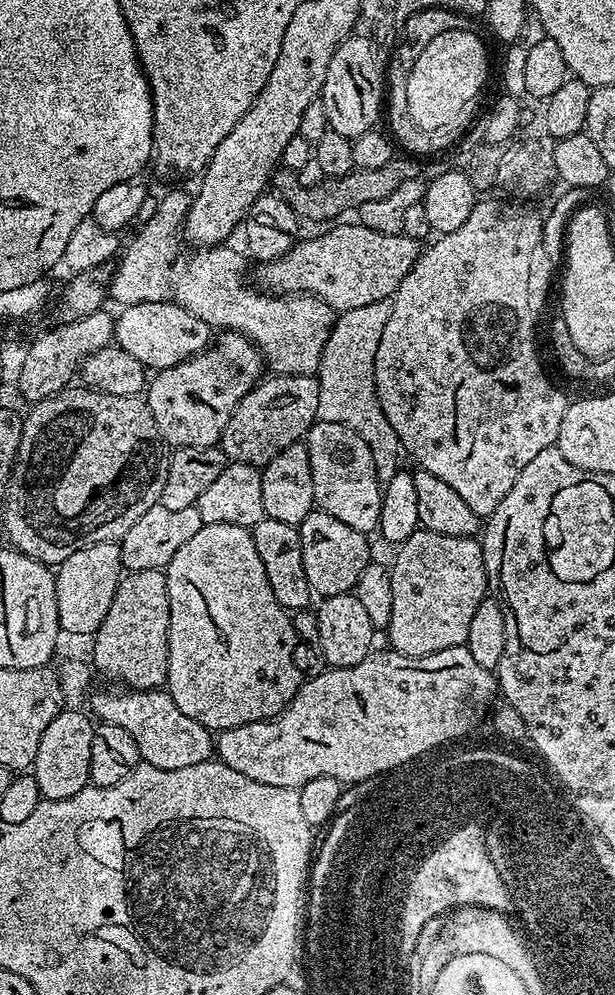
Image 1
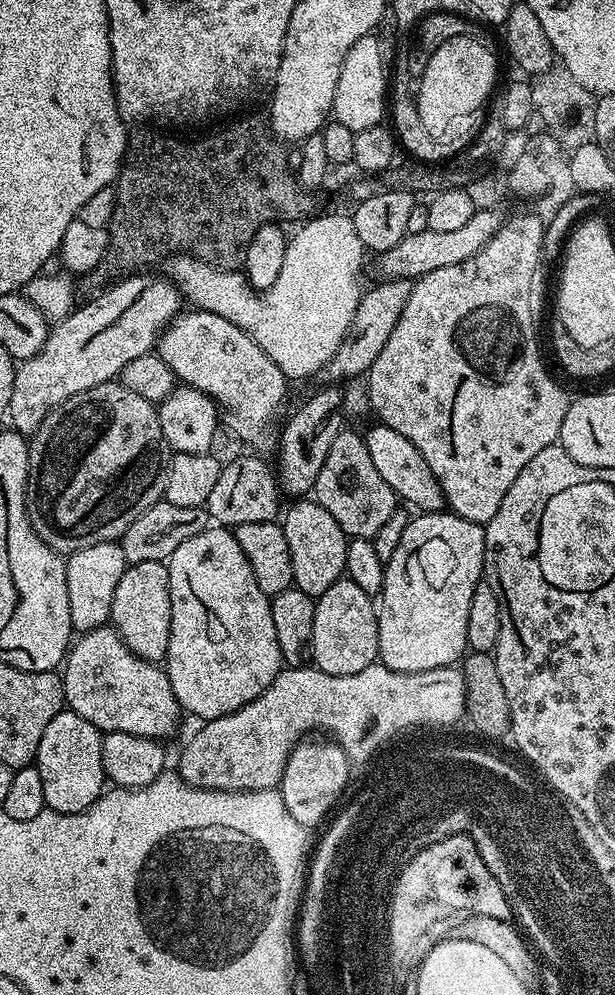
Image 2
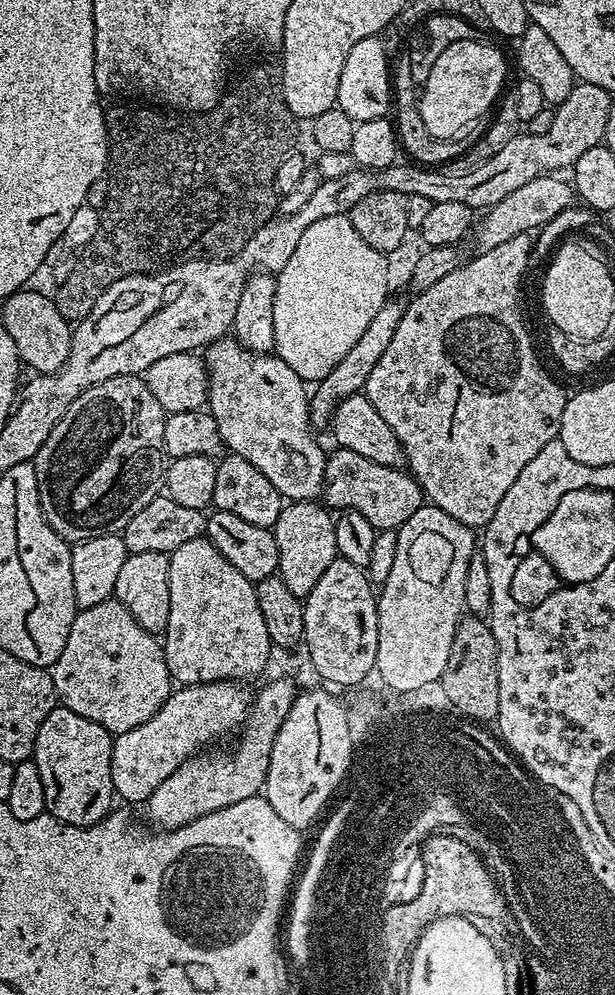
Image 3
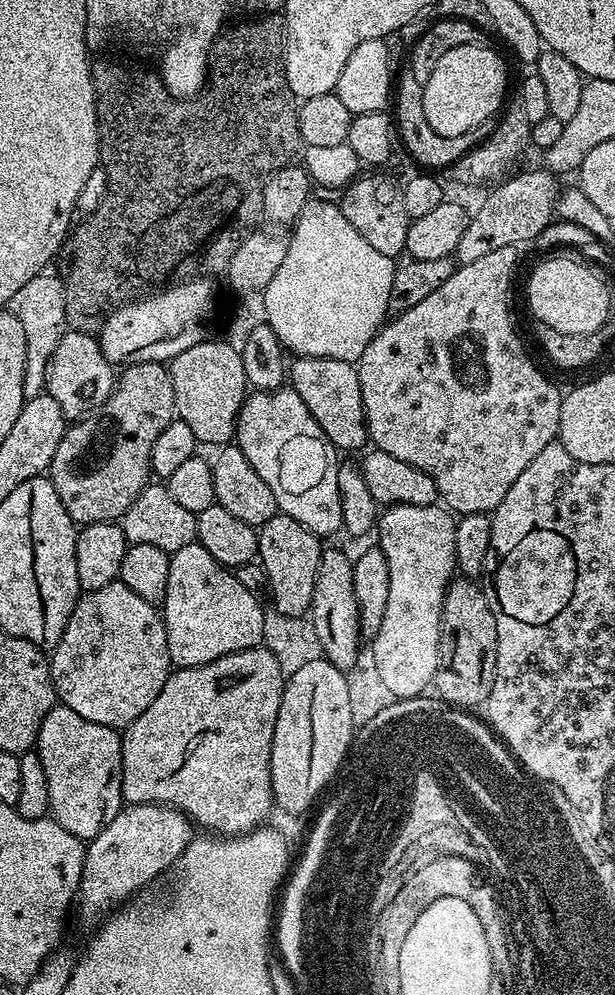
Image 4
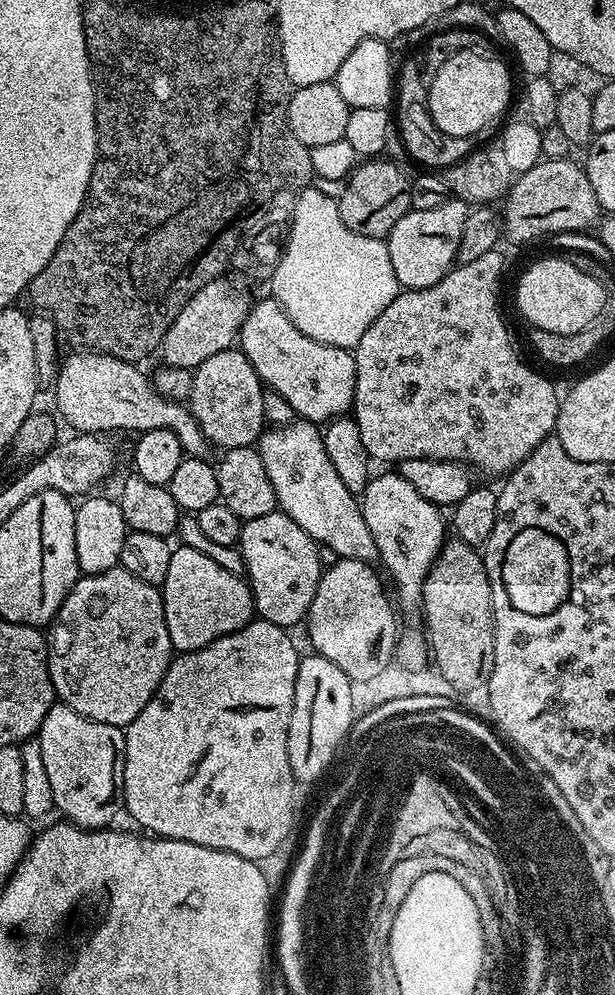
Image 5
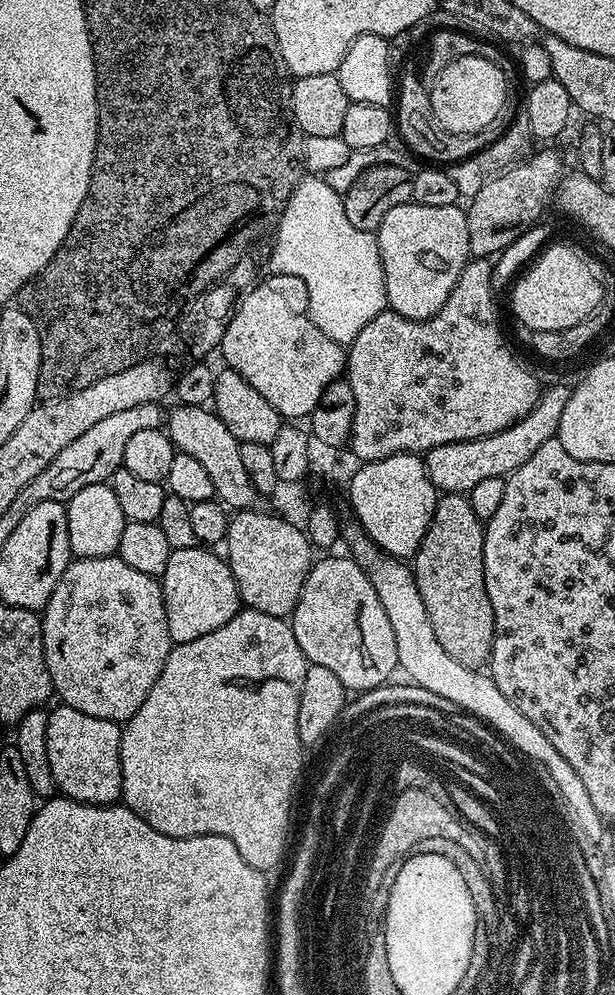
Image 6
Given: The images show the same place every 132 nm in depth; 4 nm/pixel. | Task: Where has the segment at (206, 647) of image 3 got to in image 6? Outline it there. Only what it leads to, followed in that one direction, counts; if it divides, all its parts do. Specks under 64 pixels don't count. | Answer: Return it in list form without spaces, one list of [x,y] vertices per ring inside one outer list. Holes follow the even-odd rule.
[[[173,547],[162,577],[166,622],[173,645],[194,642],[194,638],[202,638],[202,634],[226,626],[226,622],[230,622],[242,608],[238,586],[227,559],[223,555],[215,556],[212,553],[215,551],[207,547],[195,547]]]

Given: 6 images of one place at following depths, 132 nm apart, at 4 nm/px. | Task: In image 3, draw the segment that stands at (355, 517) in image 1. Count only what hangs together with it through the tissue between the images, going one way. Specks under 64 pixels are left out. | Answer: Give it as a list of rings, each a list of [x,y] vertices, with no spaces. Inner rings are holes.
[[[337,447],[335,451],[327,453],[322,493],[323,503],[329,509],[362,514],[378,530],[398,530],[414,510],[424,507],[424,490],[415,476],[399,468],[378,466],[378,462],[370,462],[370,458],[362,458],[362,454],[354,454],[349,448]]]

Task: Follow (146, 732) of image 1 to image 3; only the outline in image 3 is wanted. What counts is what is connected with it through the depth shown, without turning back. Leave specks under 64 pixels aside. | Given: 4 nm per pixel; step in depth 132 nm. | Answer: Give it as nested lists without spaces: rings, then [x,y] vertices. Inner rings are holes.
[[[115,598],[77,611],[70,626],[70,638],[66,638],[66,646],[62,654],[58,654],[58,662],[52,664],[50,671],[57,701],[63,707],[74,710],[74,714],[82,714],[82,718],[98,722],[98,726],[113,734],[134,730],[134,726],[142,726],[146,718],[154,718],[162,702],[166,702],[166,698],[174,691],[163,643],[140,626],[134,614],[130,614],[130,610],[126,610],[126,606],[122,606],[122,602]]]

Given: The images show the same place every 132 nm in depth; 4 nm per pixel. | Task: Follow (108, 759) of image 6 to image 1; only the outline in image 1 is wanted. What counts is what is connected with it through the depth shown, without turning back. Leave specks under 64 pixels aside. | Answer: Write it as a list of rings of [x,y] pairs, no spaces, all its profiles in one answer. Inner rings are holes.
[[[65,710],[46,726],[42,742],[38,742],[38,754],[34,758],[30,775],[38,782],[41,797],[61,800],[78,794],[90,784],[90,748],[94,746],[94,720],[87,711]]]

